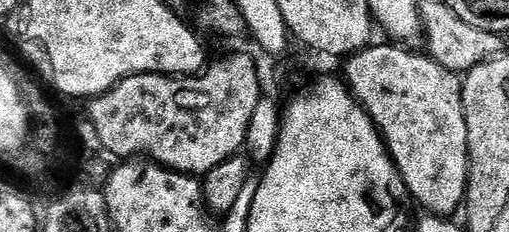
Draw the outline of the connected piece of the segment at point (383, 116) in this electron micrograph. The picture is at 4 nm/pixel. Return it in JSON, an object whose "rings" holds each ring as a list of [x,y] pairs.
{"rings":[[[387,44],[389,46],[370,45],[368,48],[358,50],[344,63],[343,78],[353,78],[353,86],[357,86],[357,94],[361,94],[361,98],[369,98],[369,102],[364,102],[360,109],[365,114],[373,110],[373,115],[368,117],[370,123],[375,126],[381,122],[381,130],[379,132],[383,142],[393,142],[393,149],[387,152],[391,159],[392,165],[401,173],[401,182],[407,189],[413,193],[413,198],[421,206],[426,206],[430,215],[436,216],[453,216],[453,213],[462,209],[465,200],[465,185],[469,179],[469,153],[467,152],[467,144],[465,143],[465,118],[461,115],[461,88],[458,79],[437,62],[433,61],[429,56],[422,54],[408,54],[405,50],[399,50],[398,45]]]}

